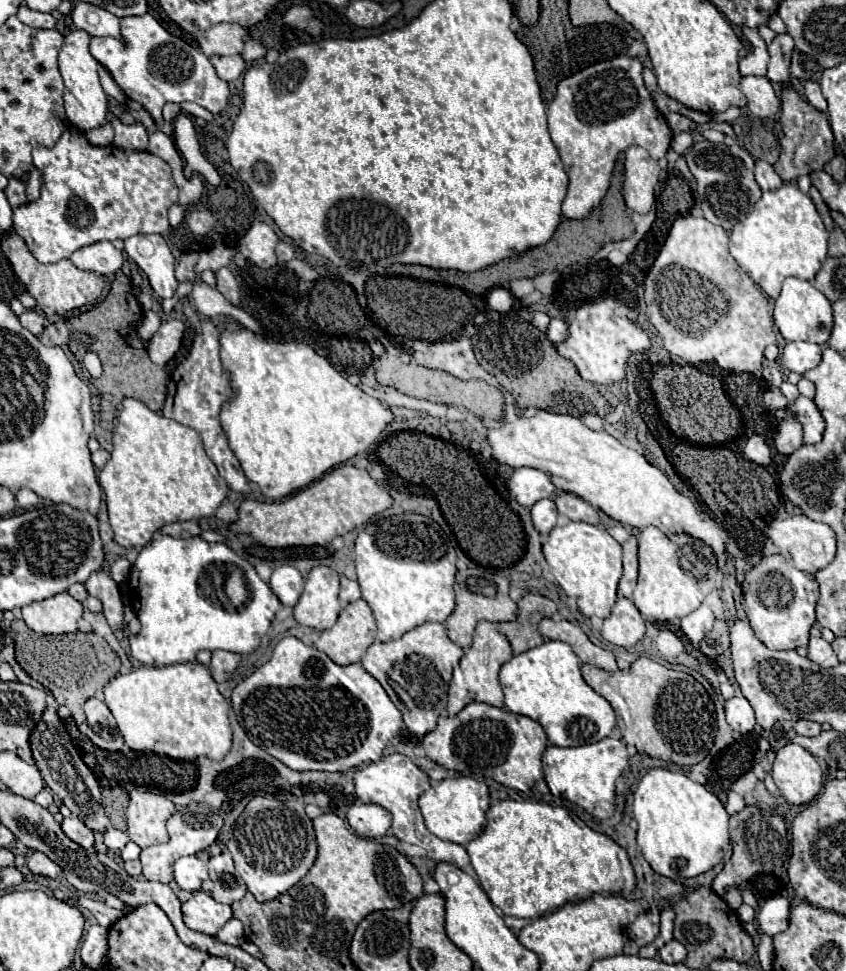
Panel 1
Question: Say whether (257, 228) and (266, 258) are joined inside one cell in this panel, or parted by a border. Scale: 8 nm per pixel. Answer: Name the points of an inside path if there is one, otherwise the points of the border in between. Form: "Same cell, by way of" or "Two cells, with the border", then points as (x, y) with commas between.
Same cell, by way of (262, 254)

